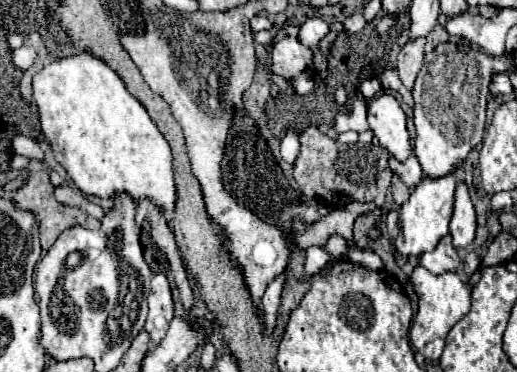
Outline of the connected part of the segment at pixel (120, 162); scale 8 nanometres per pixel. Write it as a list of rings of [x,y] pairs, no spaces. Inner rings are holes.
[[[82,50],[50,62],[32,78],[32,96],[40,112],[42,132],[54,150],[54,158],[66,168],[84,194],[108,198],[118,192],[128,192],[134,200],[150,198],[162,212],[174,210],[176,188],[172,178],[170,146],[150,120],[146,108],[126,90],[122,78],[118,78],[102,58],[90,54],[90,50]]]

